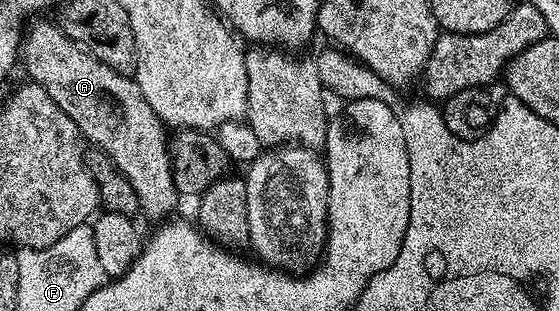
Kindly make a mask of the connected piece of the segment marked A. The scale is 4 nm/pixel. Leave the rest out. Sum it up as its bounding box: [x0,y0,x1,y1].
[19,18,179,222]

